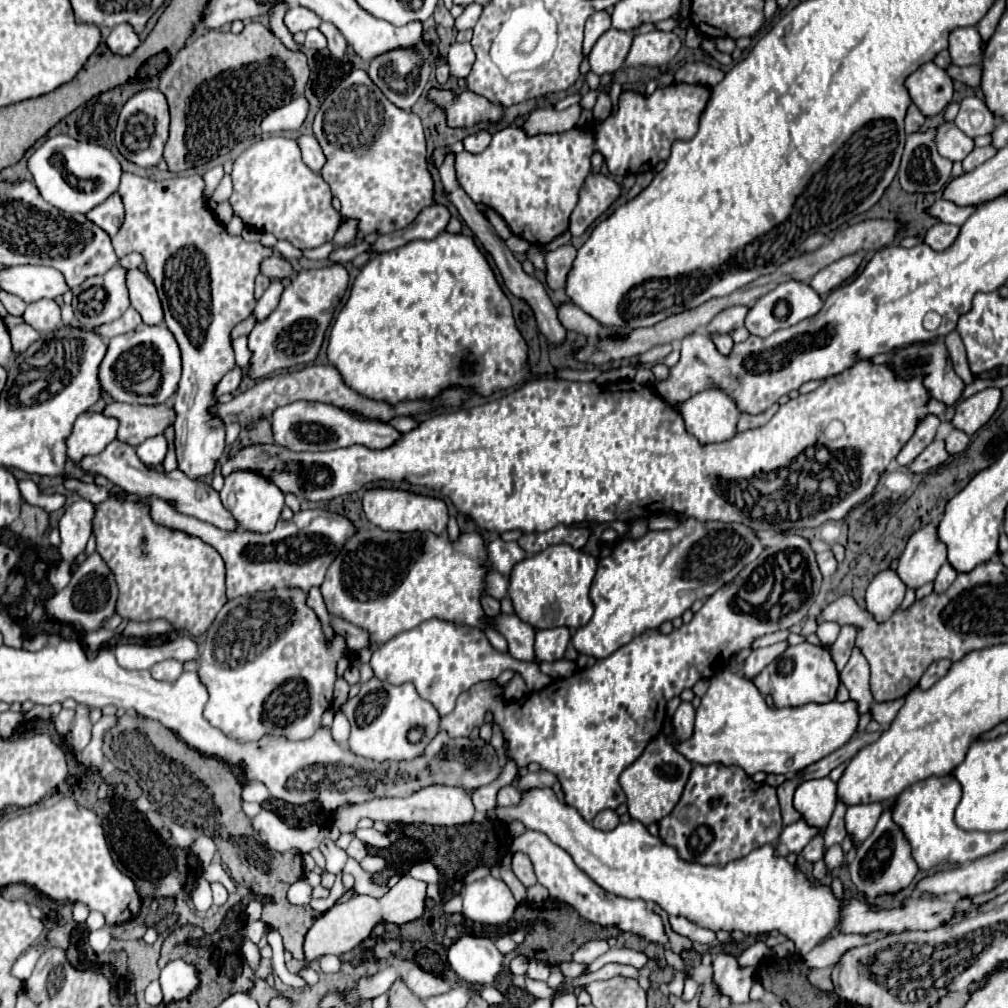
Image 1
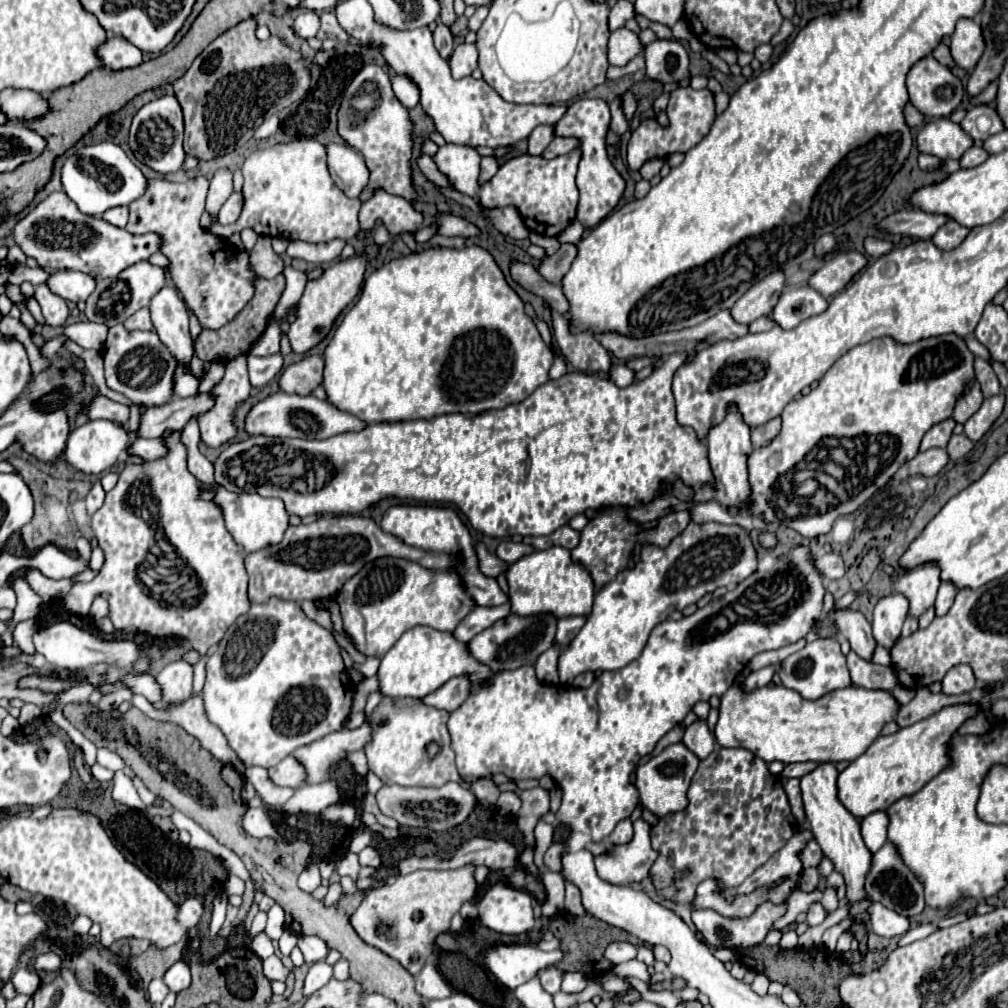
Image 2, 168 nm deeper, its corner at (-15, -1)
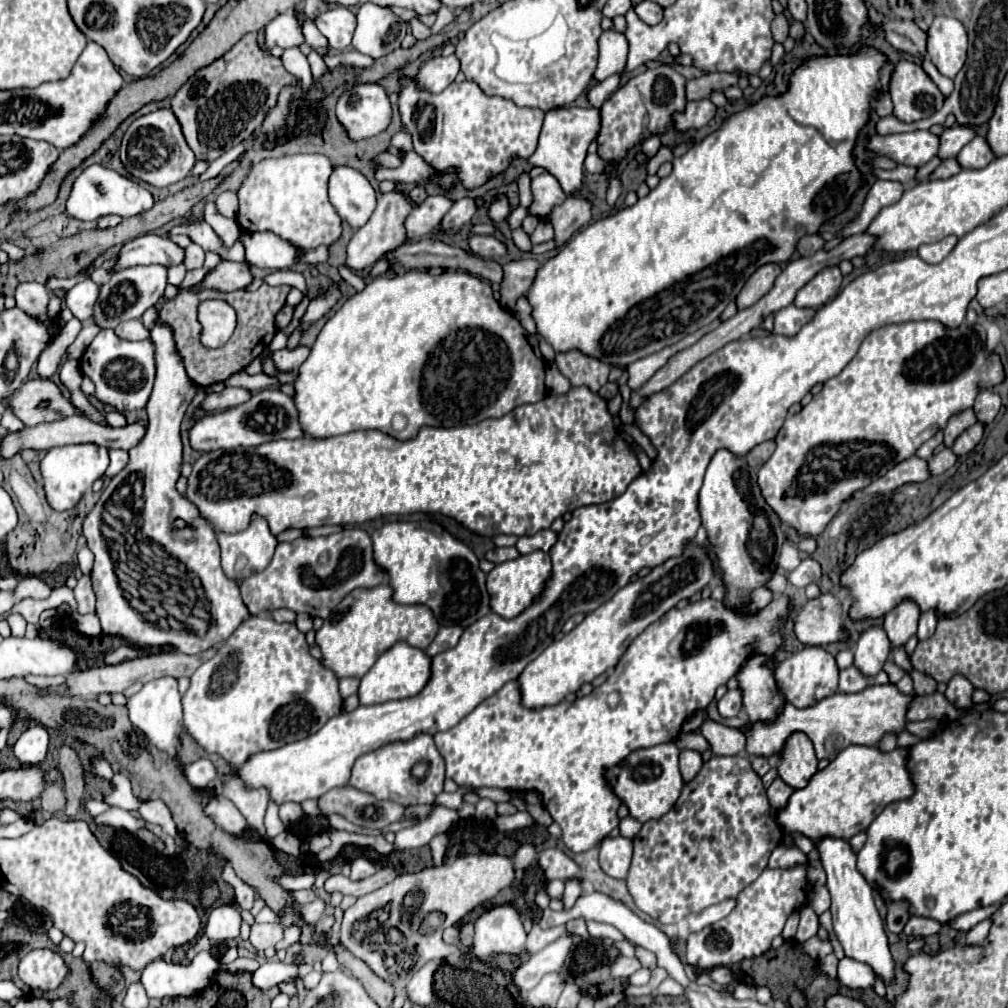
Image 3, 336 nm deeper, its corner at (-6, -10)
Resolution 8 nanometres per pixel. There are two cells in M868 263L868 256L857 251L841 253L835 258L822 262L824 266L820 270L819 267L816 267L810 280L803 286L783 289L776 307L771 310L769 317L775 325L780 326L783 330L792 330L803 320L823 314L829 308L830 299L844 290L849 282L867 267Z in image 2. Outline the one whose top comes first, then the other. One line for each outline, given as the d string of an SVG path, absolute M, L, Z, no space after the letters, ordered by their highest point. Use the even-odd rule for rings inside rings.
M857 251L841 253L839 256L822 262L822 268L816 267L808 280L808 286L820 292L824 298L831 299L844 290L858 273L869 263L868 256Z
M805 283L803 286L783 289L769 317L783 330L792 330L803 320L823 314L829 308L829 301Z

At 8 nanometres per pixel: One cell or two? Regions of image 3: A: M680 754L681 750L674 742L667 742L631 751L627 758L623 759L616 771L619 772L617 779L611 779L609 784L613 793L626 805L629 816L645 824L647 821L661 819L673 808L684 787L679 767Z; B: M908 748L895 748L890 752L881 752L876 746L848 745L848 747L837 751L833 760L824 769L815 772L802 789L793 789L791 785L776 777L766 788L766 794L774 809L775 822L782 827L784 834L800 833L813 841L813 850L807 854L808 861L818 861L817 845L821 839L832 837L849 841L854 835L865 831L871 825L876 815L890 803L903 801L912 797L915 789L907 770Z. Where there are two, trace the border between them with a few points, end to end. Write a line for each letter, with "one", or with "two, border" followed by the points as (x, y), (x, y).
A: one
B: two, border (793, 789), (784, 805), (774, 810)

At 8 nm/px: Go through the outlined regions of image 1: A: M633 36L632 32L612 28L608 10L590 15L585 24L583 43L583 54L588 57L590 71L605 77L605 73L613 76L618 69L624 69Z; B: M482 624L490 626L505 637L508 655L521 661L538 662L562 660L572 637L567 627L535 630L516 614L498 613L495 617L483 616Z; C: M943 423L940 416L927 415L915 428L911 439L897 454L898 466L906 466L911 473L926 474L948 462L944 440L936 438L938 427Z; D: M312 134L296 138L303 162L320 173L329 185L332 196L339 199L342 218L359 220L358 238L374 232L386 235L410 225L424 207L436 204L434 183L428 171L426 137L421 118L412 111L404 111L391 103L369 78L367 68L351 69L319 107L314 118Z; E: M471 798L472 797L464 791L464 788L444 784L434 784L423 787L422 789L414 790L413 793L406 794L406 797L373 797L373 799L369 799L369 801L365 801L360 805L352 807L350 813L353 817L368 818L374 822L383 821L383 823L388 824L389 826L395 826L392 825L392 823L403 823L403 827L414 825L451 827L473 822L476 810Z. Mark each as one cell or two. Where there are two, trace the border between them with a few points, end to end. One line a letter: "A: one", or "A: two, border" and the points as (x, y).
A: two, border (611, 28), (592, 45), (587, 56)
B: two, border (536, 630), (533, 637), (533, 652), (536, 659)
C: two, border (936, 438), (927, 444), (906, 466)
D: two, border (313, 133), (326, 158), (320, 172)
E: one

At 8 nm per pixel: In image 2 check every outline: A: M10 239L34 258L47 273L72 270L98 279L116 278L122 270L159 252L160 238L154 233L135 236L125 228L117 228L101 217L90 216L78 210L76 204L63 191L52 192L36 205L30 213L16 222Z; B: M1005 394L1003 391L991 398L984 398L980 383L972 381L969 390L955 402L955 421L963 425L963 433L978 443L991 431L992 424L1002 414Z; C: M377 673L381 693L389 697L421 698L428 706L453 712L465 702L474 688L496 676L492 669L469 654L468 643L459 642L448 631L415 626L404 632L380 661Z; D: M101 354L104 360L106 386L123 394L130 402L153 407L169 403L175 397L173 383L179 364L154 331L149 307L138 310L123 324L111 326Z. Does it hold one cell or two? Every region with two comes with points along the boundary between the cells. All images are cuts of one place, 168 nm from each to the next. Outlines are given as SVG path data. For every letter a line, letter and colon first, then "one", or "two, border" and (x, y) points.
A: one
B: two, border (985, 399), (974, 412), (963, 424)
C: two, border (473, 688), (466, 676), (461, 674), (449, 678), (440, 687), (428, 693), (423, 699)
D: two, border (123, 324), (128, 330), (153, 330)

